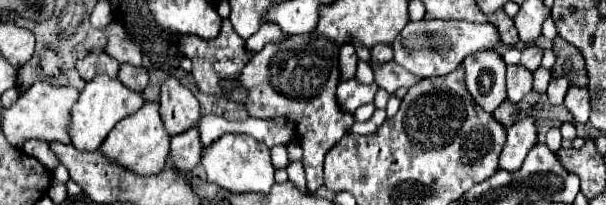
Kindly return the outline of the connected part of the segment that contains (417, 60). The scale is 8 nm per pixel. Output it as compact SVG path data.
M418 21L408 23L396 41L392 43L394 61L406 71L418 77L436 77L448 75L458 69L462 61L476 51L490 51L502 45L500 31L492 23L468 23L468 21Z

